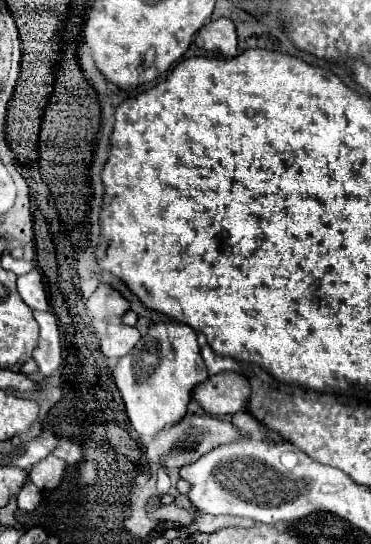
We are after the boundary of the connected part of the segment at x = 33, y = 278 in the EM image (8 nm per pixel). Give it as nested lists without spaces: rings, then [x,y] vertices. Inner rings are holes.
[[[31,270],[29,274],[19,276],[17,278],[17,290],[19,290],[23,302],[31,310],[41,310],[41,312],[49,310],[47,290],[43,280],[41,280],[41,274],[37,270]]]

